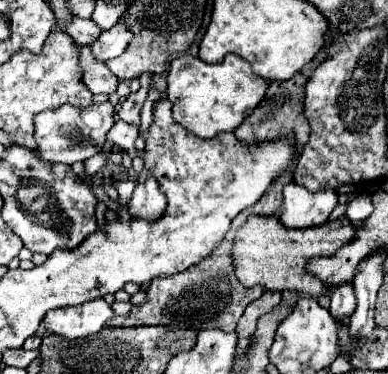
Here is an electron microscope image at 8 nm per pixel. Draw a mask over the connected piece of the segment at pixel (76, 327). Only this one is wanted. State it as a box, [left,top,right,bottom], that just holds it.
[44,299,112,339]

